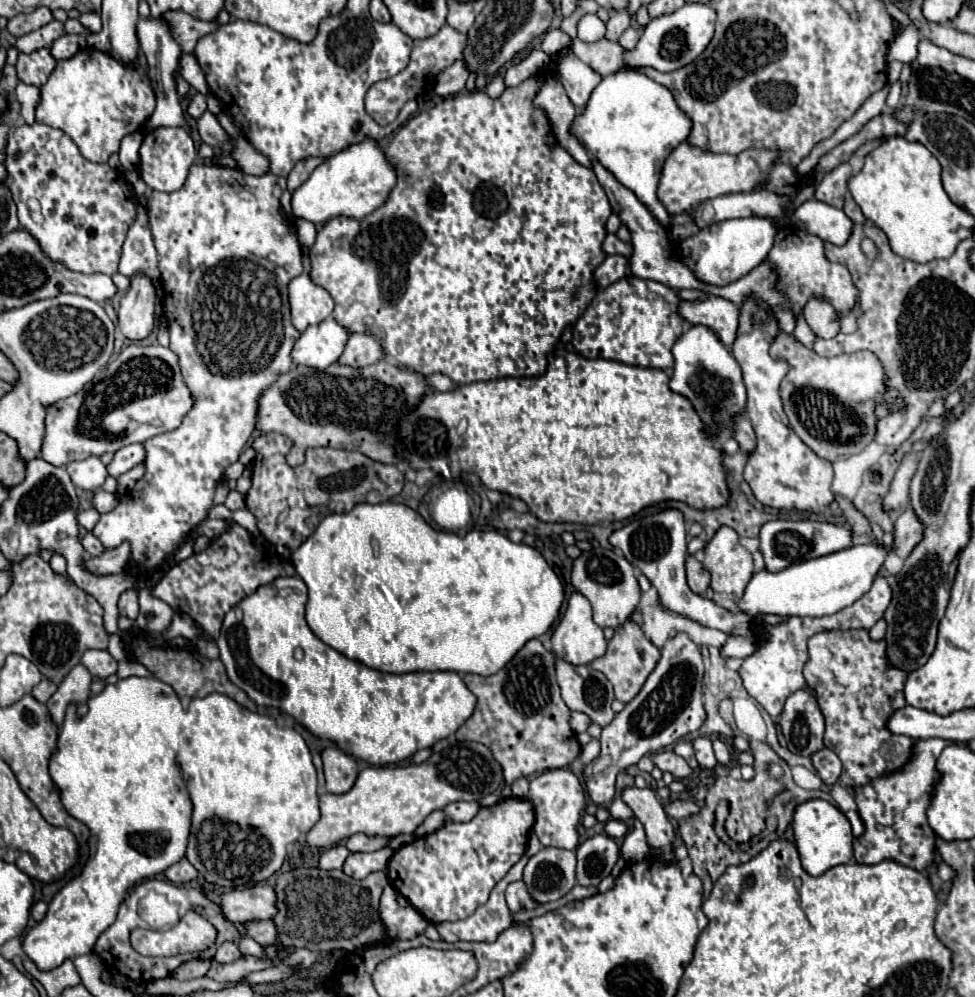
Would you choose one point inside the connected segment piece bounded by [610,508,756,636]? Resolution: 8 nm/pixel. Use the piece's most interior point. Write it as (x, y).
(657, 543)

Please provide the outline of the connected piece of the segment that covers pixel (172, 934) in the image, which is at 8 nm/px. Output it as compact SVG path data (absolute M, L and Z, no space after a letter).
M190 910L170 930L132 930L130 944L142 956L178 956L208 950L216 942L216 936L218 930L204 916Z

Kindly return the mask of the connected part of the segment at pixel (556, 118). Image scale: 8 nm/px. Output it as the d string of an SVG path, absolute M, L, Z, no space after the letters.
M548 76L544 82L544 88L540 88L536 96L536 106L544 108L548 112L548 118L552 122L554 134L558 142L584 166L590 166L590 156L586 148L580 144L580 140L570 132L574 118L576 118L576 108L568 100L564 86L556 76Z

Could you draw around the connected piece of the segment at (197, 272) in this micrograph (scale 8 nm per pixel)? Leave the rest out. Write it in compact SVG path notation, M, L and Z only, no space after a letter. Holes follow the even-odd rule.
M194 164L180 190L168 194L152 190L148 194L150 228L158 248L158 268L166 292L164 306L170 350L180 360L184 382L192 388L196 404L174 432L158 434L144 442L146 472L142 480L136 482L130 496L124 496L114 510L102 514L92 530L106 550L118 548L126 540L132 544L130 564L138 568L138 572L134 572L136 576L160 568L176 552L180 542L208 516L218 482L226 468L238 462L254 430L260 392L294 366L290 352L300 338L300 332L290 322L288 282L300 276L304 266L296 230L288 220L276 216L276 204L280 204L284 190L286 178L270 172L264 176L248 176L240 168ZM258 258L280 264L286 272L270 272L258 266Z

